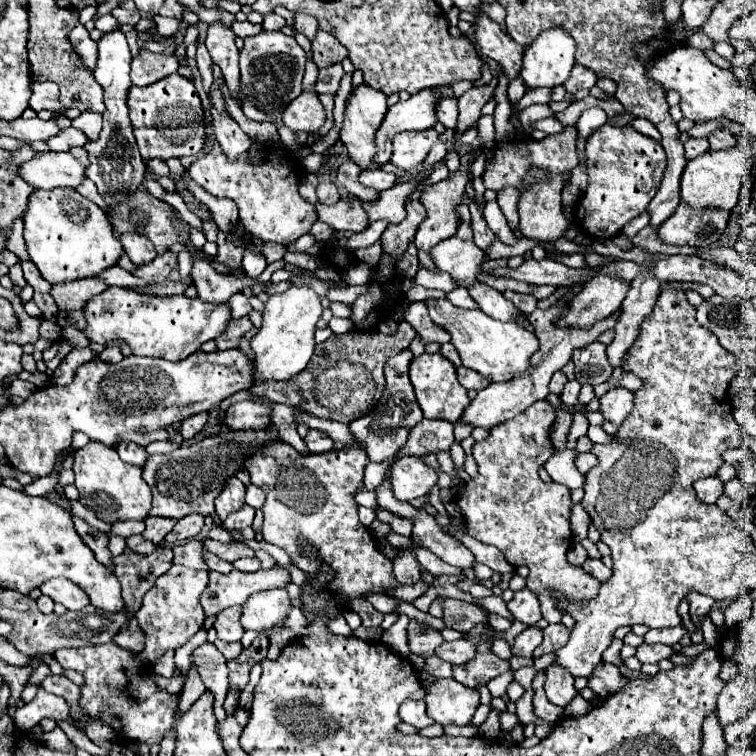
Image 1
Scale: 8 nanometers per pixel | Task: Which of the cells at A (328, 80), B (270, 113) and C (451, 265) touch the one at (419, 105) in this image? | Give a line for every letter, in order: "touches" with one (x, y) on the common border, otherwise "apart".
A: apart
B: apart
C: apart

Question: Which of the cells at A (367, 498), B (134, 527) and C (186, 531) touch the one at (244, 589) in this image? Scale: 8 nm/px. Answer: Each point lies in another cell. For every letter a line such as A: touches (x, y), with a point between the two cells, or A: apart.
A: apart
B: apart
C: apart

